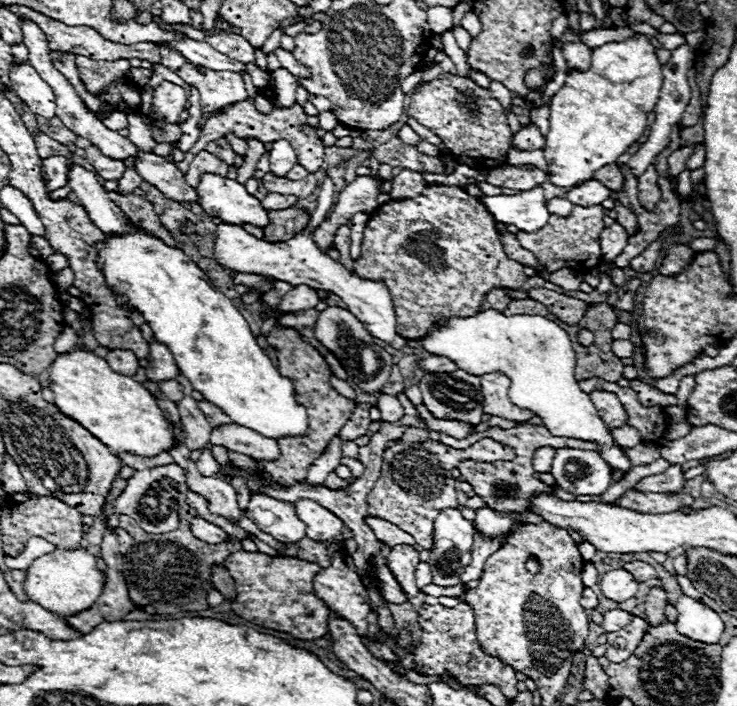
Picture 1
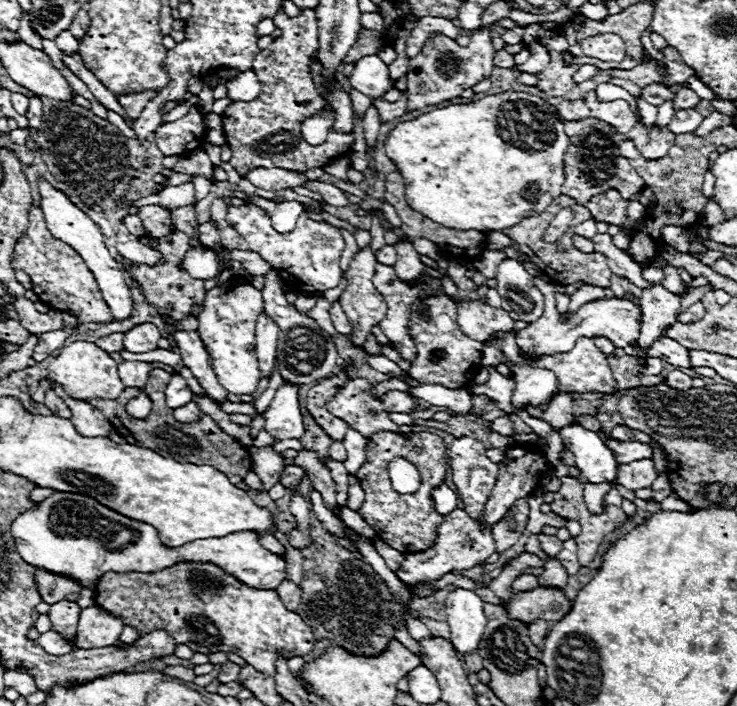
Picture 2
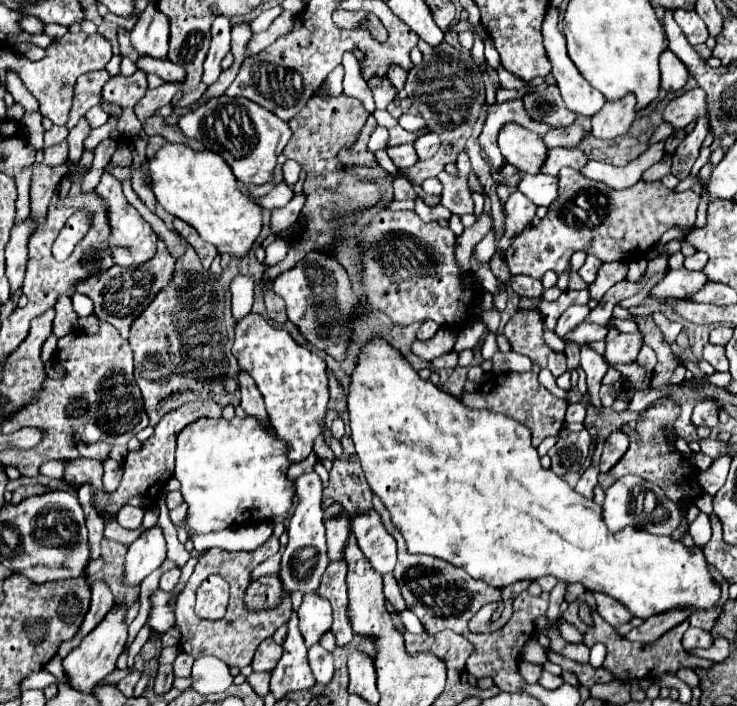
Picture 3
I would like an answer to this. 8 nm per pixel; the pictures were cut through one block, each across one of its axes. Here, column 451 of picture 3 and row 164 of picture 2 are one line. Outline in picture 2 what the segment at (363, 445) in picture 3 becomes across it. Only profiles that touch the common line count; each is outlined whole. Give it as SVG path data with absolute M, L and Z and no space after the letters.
M500 92L500 94L492 94L492 96L484 96L476 102L470 104L450 104L446 108L438 108L432 110L428 114L422 114L414 120L406 120L400 122L394 130L390 130L386 134L384 140L384 150L388 154L388 158L396 164L396 168L402 172L405 183L405 197L410 204L412 210L420 212L422 216L446 226L446 228L460 228L460 230L504 230L508 226L518 224L524 218L536 216L540 212L546 210L546 206L550 206L554 202L554 198L558 198L562 194L562 184L564 184L564 152L568 148L568 136L562 130L562 120L556 114L556 108L550 106L546 100L528 94L528 92Z

